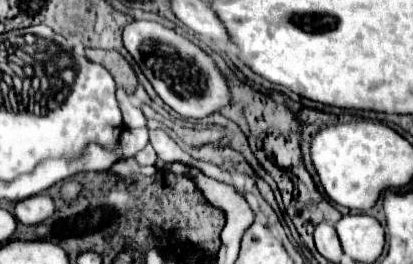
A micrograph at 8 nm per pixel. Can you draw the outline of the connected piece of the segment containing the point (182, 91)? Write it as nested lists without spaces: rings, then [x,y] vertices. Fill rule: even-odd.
[[[133,20],[123,30],[123,44],[139,64],[159,98],[183,118],[205,118],[231,102],[227,78],[213,58],[183,34],[149,20]]]

